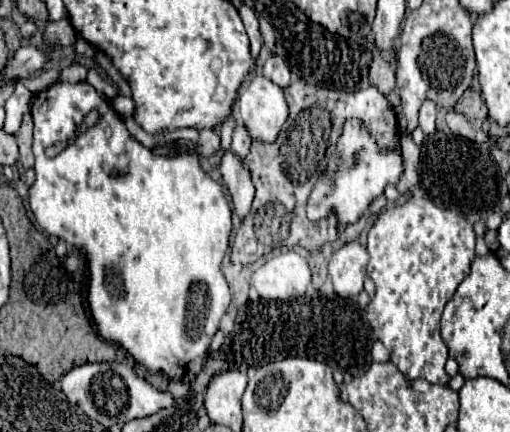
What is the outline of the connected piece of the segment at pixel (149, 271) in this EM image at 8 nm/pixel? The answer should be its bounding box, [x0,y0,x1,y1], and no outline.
[30,82,232,382]

